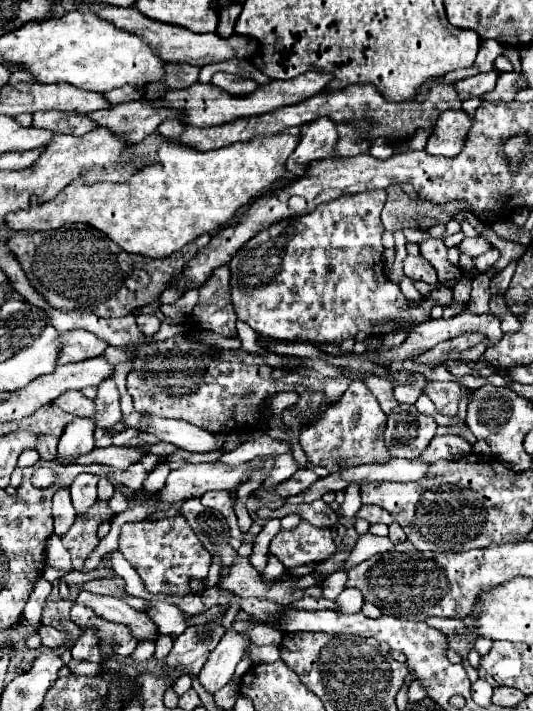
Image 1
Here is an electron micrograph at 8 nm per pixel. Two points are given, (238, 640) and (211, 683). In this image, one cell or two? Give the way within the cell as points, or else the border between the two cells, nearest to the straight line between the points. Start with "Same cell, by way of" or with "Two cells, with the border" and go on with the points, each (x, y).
Same cell, by way of (228, 662)

